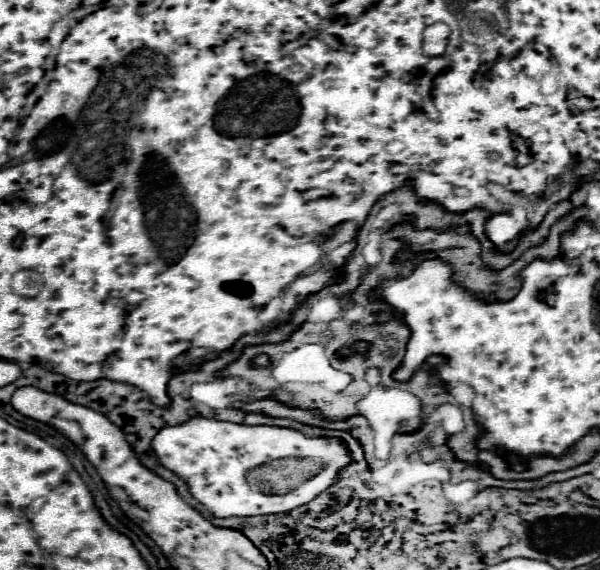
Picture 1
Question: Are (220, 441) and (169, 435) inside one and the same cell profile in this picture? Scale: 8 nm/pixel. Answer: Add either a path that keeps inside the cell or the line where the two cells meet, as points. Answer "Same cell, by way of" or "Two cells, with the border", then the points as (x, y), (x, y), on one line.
Same cell, by way of (195, 442)

